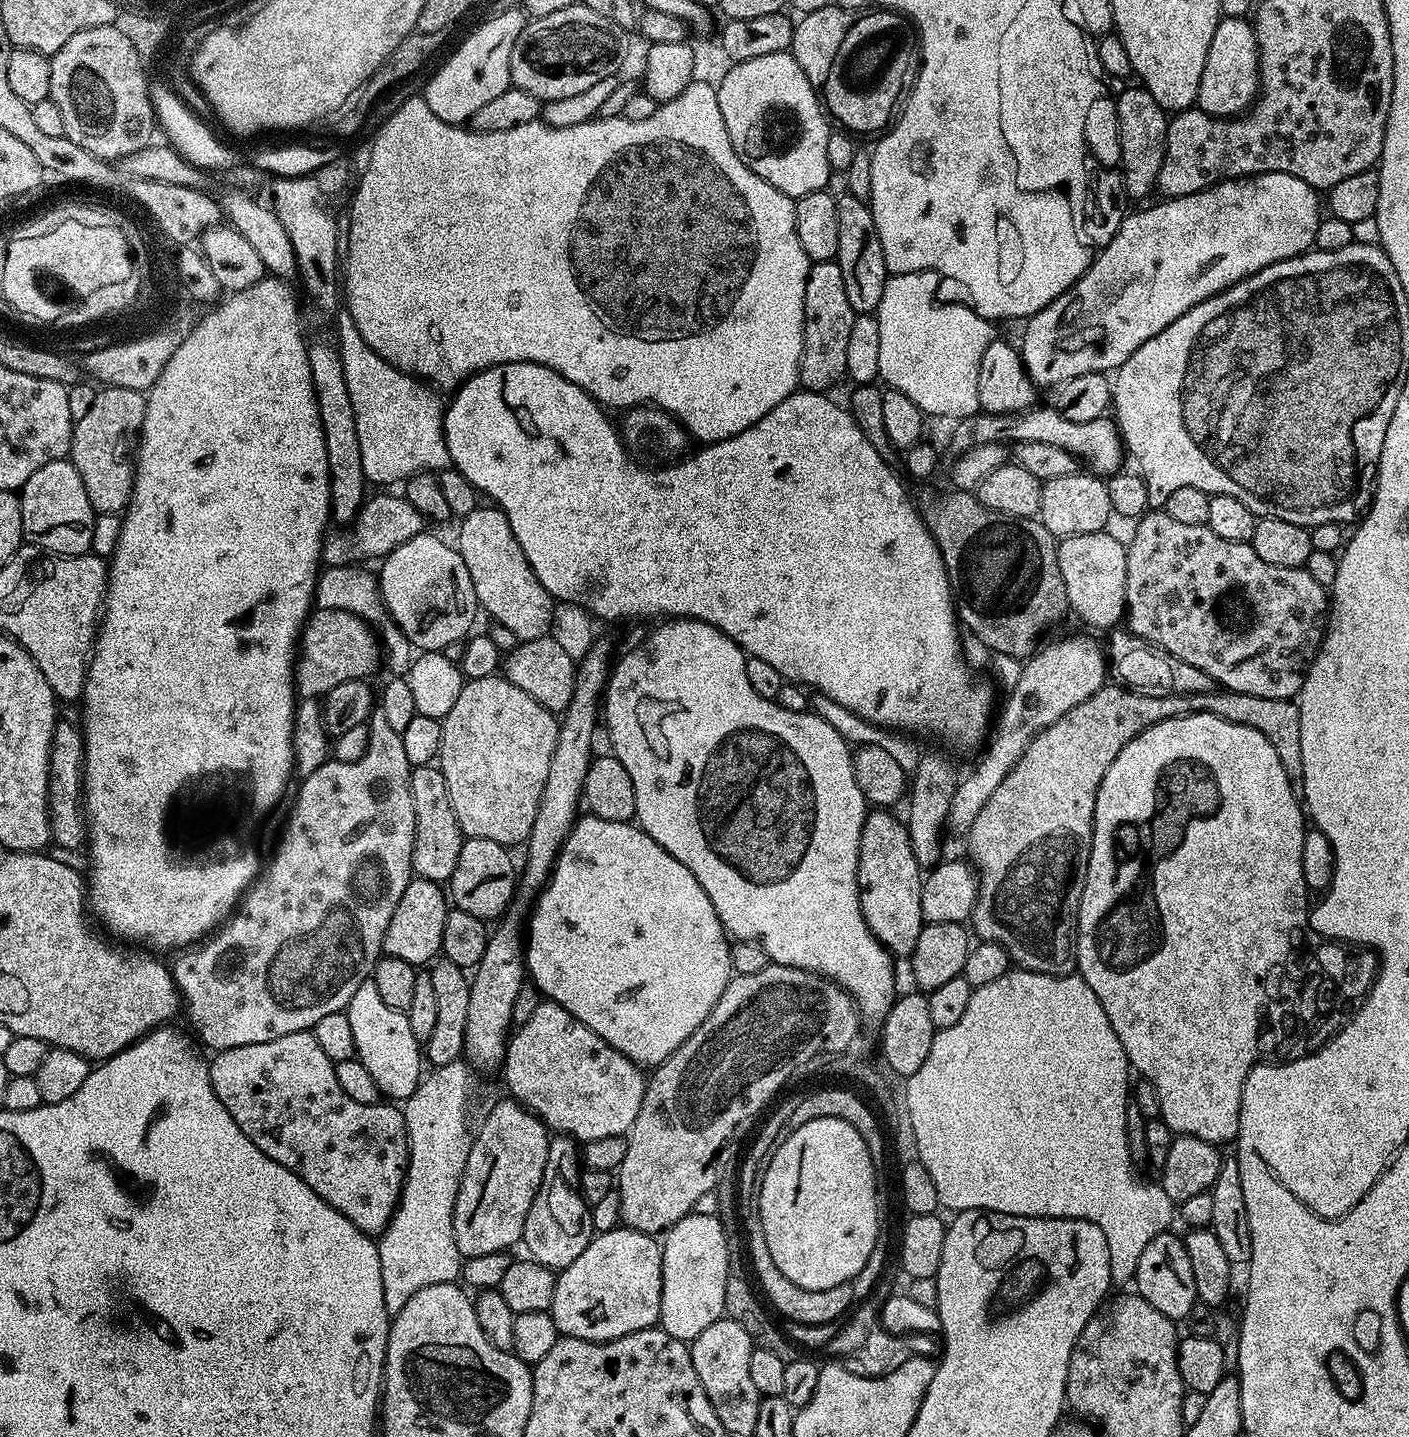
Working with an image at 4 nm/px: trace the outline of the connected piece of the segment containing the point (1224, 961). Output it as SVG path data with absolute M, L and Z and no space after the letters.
M1215 711L1192 712L1189 716L1158 722L1135 736L1122 754L1110 762L1110 770L1106 770L1106 778L1102 778L1094 806L1090 866L1076 927L1076 966L1078 975L1102 1002L1102 1010L1106 1010L1106 1018L1110 1018L1110 1026L1114 1026L1122 1050L1126 1050L1129 1065L1133 1069L1140 1068L1139 1075L1154 1082L1154 1090L1158 1090L1159 1119L1170 1126L1173 1134L1202 1138L1224 1146L1227 1140L1235 1141L1240 1135L1242 1094L1251 1072L1248 1064L1252 1064L1252 1055L1262 1042L1260 1027L1264 1008L1256 1008L1252 988L1260 992L1260 972L1264 972L1268 964L1284 960L1284 944L1289 944L1293 950L1300 948L1304 931L1310 928L1310 889L1302 872L1306 812L1292 790L1278 750L1274 750L1259 727L1251 728L1248 724L1216 715Z

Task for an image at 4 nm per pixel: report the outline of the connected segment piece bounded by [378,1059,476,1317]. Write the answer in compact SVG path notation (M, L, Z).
M463 1059L441 1064L421 1079L414 1094L410 1094L410 1098L402 1104L404 1125L408 1131L408 1166L404 1169L404 1185L396 1204L396 1213L378 1240L382 1294L389 1317L398 1315L402 1306L406 1306L418 1290L435 1284L451 1284L462 1272L462 1257L454 1242L452 1215L474 1139L474 1128L468 1125L468 1107L472 1104L472 1091L476 1088L476 1076L471 1070Z

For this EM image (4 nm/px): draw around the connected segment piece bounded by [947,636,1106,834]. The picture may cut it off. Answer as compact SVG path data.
M1068 636L1054 644L1045 643L1035 654L1023 661L1021 677L1007 693L1008 701L1004 709L999 709L995 721L996 733L987 741L988 749L980 758L980 765L961 779L956 786L956 793L950 806L947 827L961 834L967 833L972 823L978 818L978 812L986 802L990 802L990 794L1002 786L1002 778L1014 770L1025 750L1034 742L1034 738L1042 730L1054 726L1062 714L1074 710L1078 702L1086 702L1086 698L1094 695L1099 688L1105 687L1106 656L1096 649L1096 644L1088 636Z

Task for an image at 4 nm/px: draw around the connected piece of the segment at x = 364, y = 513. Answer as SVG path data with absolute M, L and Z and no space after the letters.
M403 495L372 496L365 499L356 515L354 523L345 536L332 537L325 535L322 560L329 568L337 568L349 562L364 562L367 556L383 558L391 554L402 542L410 542L410 538L421 535L425 531L426 521Z

